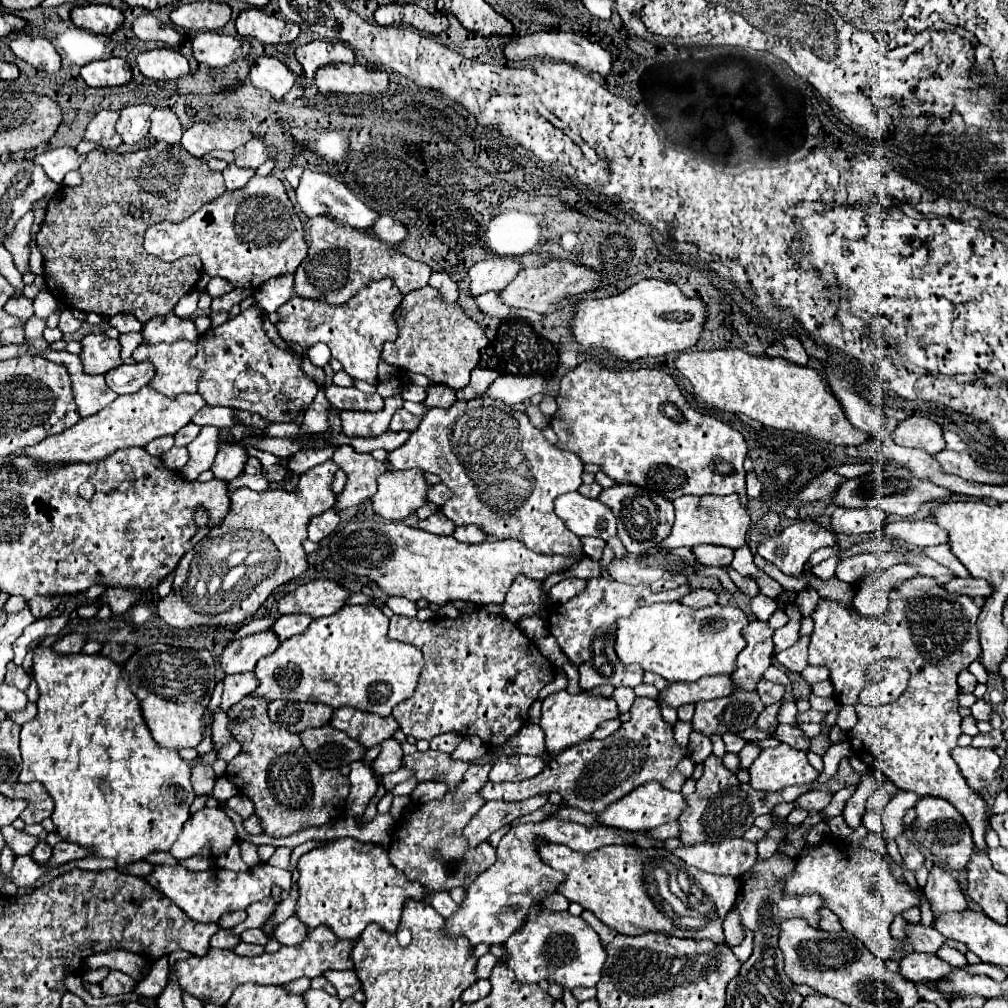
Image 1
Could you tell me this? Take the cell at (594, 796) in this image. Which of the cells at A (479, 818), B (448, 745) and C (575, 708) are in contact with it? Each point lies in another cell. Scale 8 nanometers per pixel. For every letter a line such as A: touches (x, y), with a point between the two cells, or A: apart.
A: touches (516, 801)
B: apart
C: touches (572, 745)

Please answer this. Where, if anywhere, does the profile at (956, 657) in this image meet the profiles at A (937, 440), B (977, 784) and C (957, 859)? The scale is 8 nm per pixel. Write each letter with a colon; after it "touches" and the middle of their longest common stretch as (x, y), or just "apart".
A: apart
B: touches (961, 773)
C: touches (959, 813)

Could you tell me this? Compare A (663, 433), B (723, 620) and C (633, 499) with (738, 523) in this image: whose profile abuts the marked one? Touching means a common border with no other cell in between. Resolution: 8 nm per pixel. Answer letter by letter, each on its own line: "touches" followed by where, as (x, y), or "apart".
A: touches (713, 494)
B: apart
C: touches (671, 526)

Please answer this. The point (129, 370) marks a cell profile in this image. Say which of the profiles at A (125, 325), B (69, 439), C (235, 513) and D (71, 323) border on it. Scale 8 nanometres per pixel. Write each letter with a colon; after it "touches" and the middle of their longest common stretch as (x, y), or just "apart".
A: apart
B: touches (133, 393)
C: apart
D: apart

